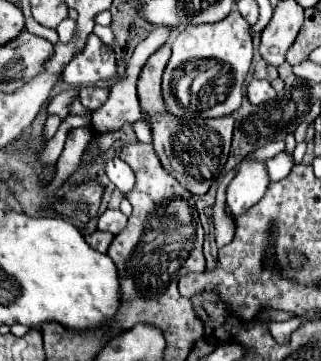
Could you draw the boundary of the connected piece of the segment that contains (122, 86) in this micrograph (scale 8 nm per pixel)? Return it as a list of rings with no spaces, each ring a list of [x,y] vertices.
[[[155,27],[155,29],[151,31],[151,35],[149,35],[147,39],[143,39],[143,41],[137,45],[133,57],[131,57],[131,59],[127,61],[127,65],[125,65],[125,73],[123,73],[123,75],[119,77],[119,81],[113,85],[107,103],[105,103],[101,109],[93,111],[91,125],[93,125],[93,129],[95,129],[97,133],[113,133],[113,131],[119,131],[123,125],[133,123],[133,121],[139,121],[139,119],[143,117],[141,107],[139,107],[139,99],[137,99],[137,89],[135,89],[137,77],[139,77],[139,73],[141,73],[145,61],[149,59],[149,55],[153,55],[155,49],[159,49],[163,43],[167,43],[169,35],[171,35],[171,27]]]

